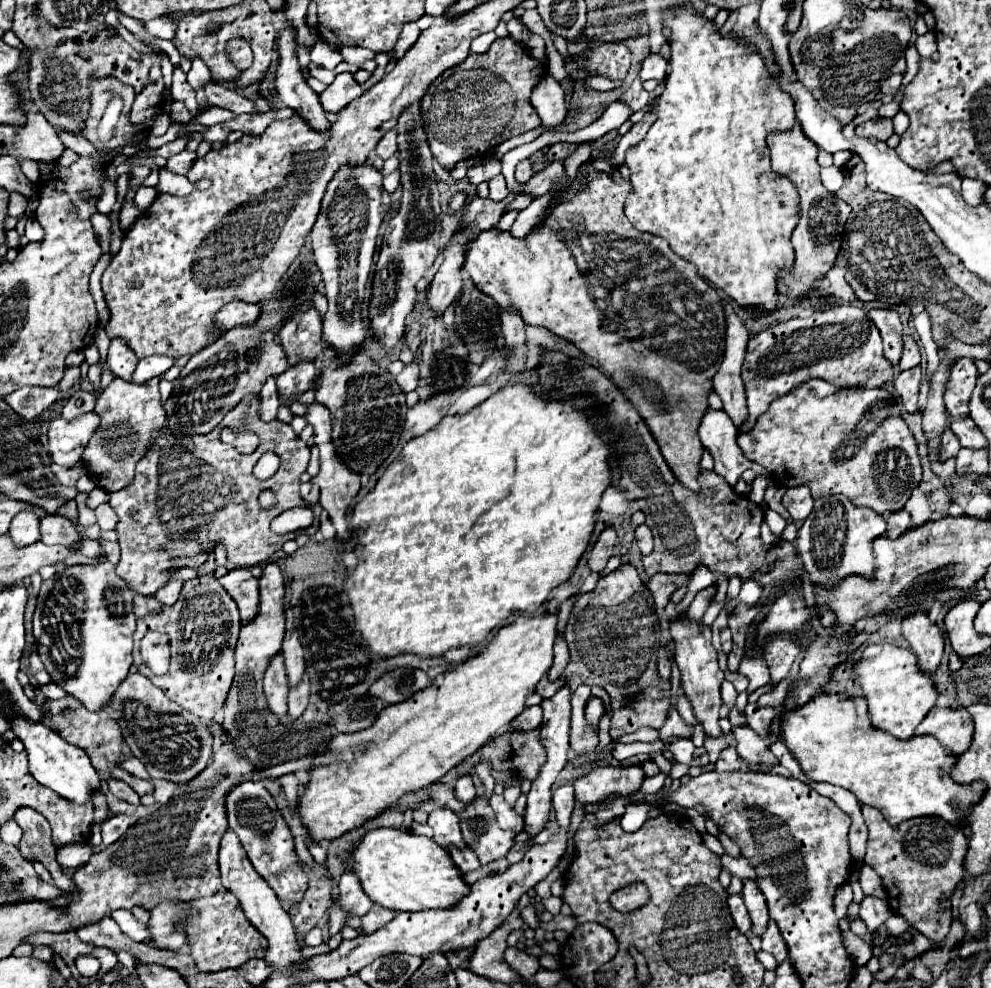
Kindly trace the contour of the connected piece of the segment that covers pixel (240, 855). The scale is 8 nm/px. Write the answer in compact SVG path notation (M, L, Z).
M226 831L226 835L222 835L222 843L220 843L220 877L222 877L222 885L232 891L248 921L268 939L268 951L266 951L266 961L272 963L274 967L288 967L296 961L302 959L302 953L298 951L298 941L296 941L296 933L294 933L294 927L292 927L292 921L290 921L290 915L286 909L282 909L278 897L274 895L272 887L254 871L244 847L240 845L240 839L238 835L234 835L234 831Z

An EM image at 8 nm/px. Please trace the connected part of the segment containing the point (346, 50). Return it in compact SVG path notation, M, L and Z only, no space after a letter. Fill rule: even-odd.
M344 47L339 51L344 58L344 62L354 65L354 72L351 72L352 74L365 62L365 58L366 60L374 58L374 52L366 48Z

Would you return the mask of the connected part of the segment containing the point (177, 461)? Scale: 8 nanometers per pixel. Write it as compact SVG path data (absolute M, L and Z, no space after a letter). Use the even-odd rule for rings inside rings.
M246 395L246 399L242 401L252 401L250 405L250 427L246 423L242 423L242 413L248 409L242 407L242 411L234 409L230 411L224 421L220 423L220 427L228 425L234 431L254 431L260 439L260 445L256 447L254 453L244 455L238 453L232 445L216 445L218 443L218 427L214 431L210 431L208 435L198 435L198 437L176 437L174 431L170 429L158 429L156 431L156 439L150 443L150 451L146 451L146 455L138 461L136 467L136 475L134 481L130 483L130 487L124 487L122 491L114 491L110 493L110 507L116 511L118 515L118 525L116 531L120 535L118 543L122 549L122 557L120 563L116 565L116 573L140 595L152 595L156 593L156 589L160 589L168 577L166 571L170 567L198 567L198 563L202 565L206 559L204 549L208 547L208 543L216 545L216 541L224 541L226 549L228 549L228 561L238 565L238 567L250 567L250 565L258 565L258 563L266 563L270 559L270 555L274 555L276 551L282 549L284 541L292 539L288 535L274 535L270 533L270 521L280 515L282 511L286 511L288 507L274 507L268 511L262 511L256 503L256 497L262 489L272 489L272 491L282 491L292 483L300 483L300 475L306 471L308 459L310 459L310 447L298 439L298 435L294 435L292 427L280 419L274 421L262 421L260 419L260 397L258 395ZM266 451L274 451L278 453L282 459L292 459L292 461L282 461L280 469L274 477L270 477L268 481L258 481L252 475L252 467L258 461L258 457ZM190 541L200 541L202 547L198 547L198 555L172 555L172 551L188 551L190 549Z

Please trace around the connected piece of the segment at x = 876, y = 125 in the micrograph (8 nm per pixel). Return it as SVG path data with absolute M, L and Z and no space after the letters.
M884 117L870 119L870 121L866 121L866 123L862 123L862 125L856 127L856 135L858 137L874 137L874 139L886 141L892 133L894 133L892 119L884 119Z

